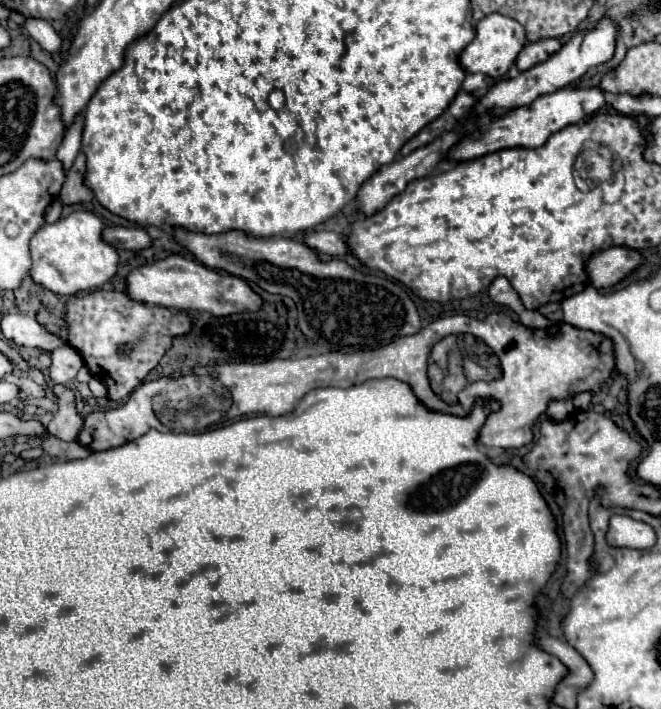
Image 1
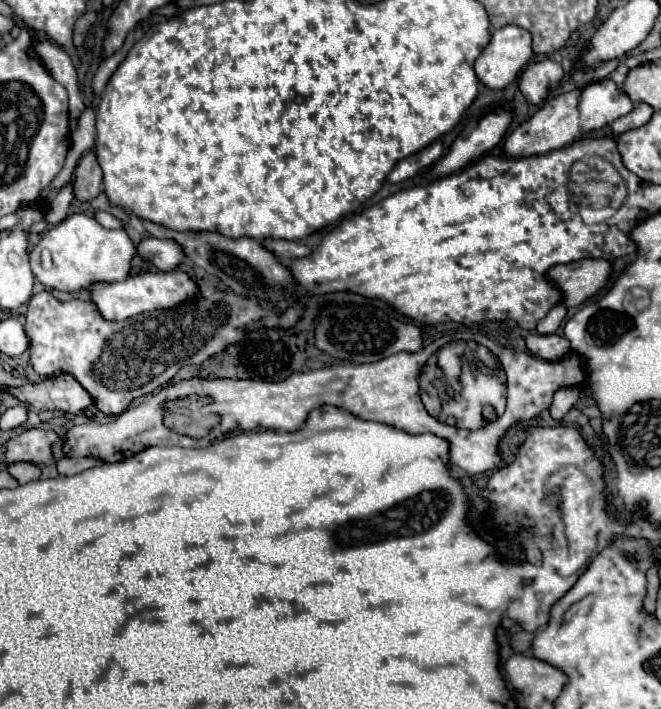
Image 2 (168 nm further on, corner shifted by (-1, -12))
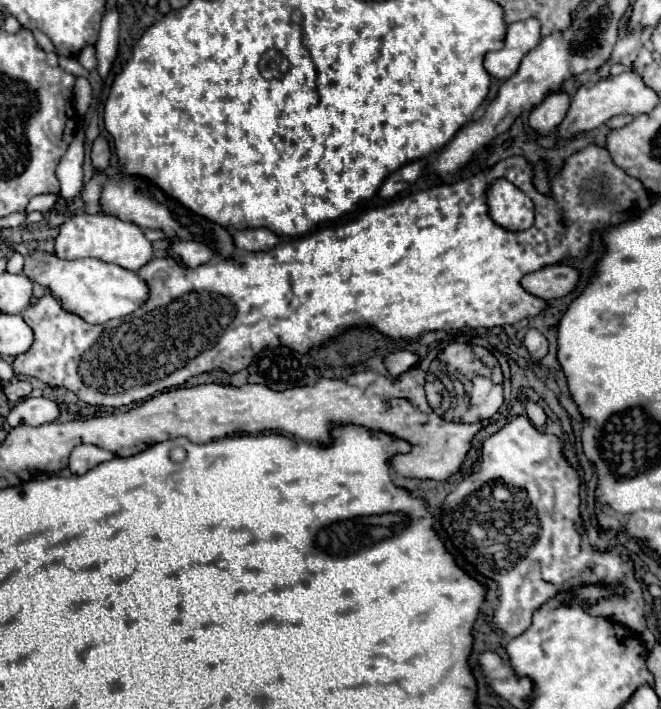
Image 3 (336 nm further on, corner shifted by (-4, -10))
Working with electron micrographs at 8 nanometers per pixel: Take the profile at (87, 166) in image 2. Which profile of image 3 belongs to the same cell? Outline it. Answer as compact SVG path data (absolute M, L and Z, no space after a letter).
M98 136L94 140L94 146L92 146L92 164L96 168L106 168L110 164L110 154L112 154L112 150L110 150L108 140Z

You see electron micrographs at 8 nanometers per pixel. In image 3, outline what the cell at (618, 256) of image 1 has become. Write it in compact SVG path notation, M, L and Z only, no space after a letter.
M562 264L546 266L542 270L530 272L520 280L524 290L528 290L532 296L538 296L542 300L554 300L566 296L568 292L574 290L576 282L578 282L578 272Z

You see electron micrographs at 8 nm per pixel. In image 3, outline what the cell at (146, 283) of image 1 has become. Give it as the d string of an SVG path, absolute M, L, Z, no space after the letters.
M34 250L32 254L24 256L22 274L28 280L48 288L64 310L80 316L88 324L106 324L112 318L122 318L132 314L148 300L148 286L138 278L136 272L102 262L98 258L62 260L56 254Z

